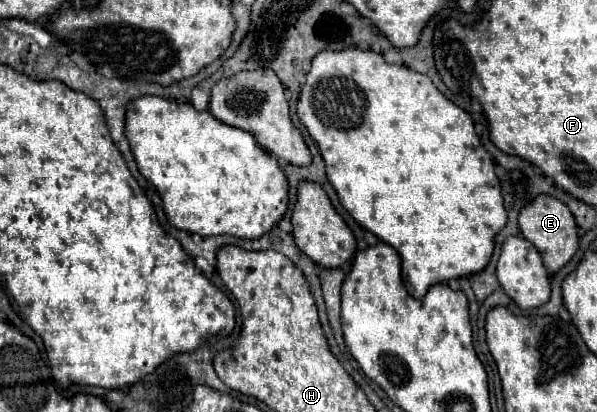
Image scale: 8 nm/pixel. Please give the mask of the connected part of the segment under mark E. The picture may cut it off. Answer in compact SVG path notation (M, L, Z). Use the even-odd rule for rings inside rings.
M542 194L540 198L536 198L536 202L528 204L524 210L520 210L518 224L520 224L522 236L526 240L530 240L540 250L544 264L546 264L550 274L556 274L558 270L562 270L578 250L580 236L578 236L576 220L574 220L572 212L568 210L568 206L564 202L552 198L552 196Z

